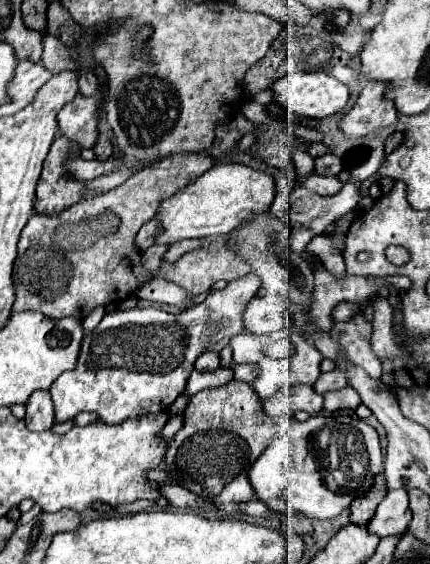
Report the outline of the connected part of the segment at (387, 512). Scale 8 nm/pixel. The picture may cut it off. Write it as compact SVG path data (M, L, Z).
M391 490L387 492L385 500L377 506L377 512L367 524L367 530L369 534L375 534L379 538L397 536L407 530L409 522L411 522L411 510L407 502L407 492Z

